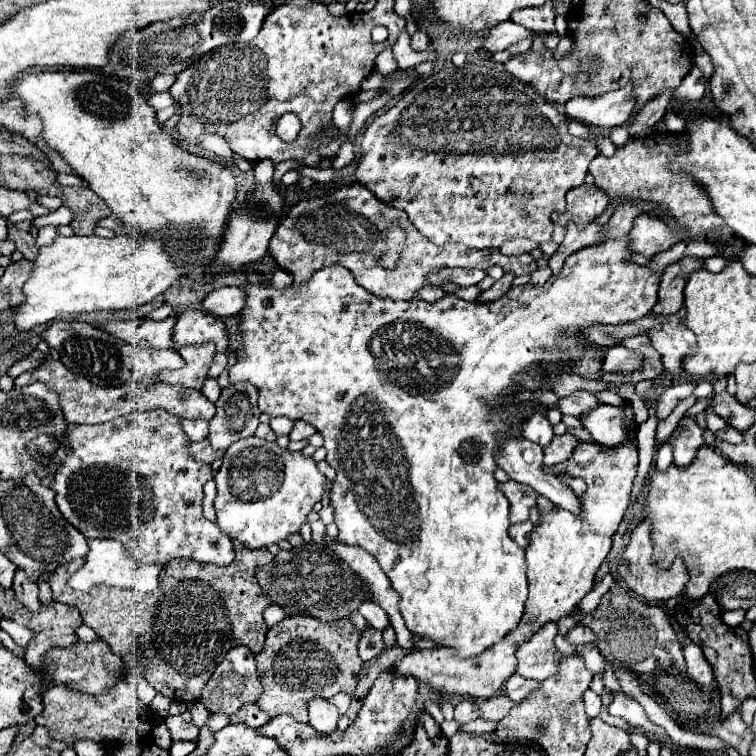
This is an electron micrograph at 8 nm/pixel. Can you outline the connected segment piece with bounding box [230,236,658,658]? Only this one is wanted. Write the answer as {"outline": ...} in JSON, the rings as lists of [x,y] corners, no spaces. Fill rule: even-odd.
{"outline":[[[628,236],[620,238],[618,242],[602,242],[578,250],[576,254],[568,256],[560,274],[552,276],[544,286],[516,286],[510,288],[504,298],[488,304],[474,304],[460,300],[456,296],[444,296],[438,302],[424,302],[424,300],[408,300],[406,304],[396,304],[390,298],[376,298],[374,294],[366,292],[362,286],[356,284],[350,270],[344,266],[328,266],[318,270],[308,282],[300,286],[288,286],[284,290],[272,288],[264,278],[254,272],[246,270],[248,284],[244,286],[246,304],[238,314],[238,326],[242,334],[242,358],[230,368],[230,382],[248,382],[258,388],[258,408],[270,416],[286,416],[290,420],[306,420],[316,428],[316,432],[324,438],[324,448],[328,450],[326,462],[336,470],[336,482],[332,488],[330,504],[334,506],[336,524],[340,528],[338,538],[348,542],[350,546],[362,546],[368,550],[390,578],[392,588],[400,594],[400,612],[408,630],[420,638],[430,638],[438,646],[450,646],[458,652],[460,658],[472,658],[492,644],[500,642],[510,630],[514,630],[524,614],[524,602],[528,596],[528,580],[526,580],[526,560],[524,550],[508,536],[510,526],[510,506],[504,494],[498,490],[494,480],[494,450],[498,446],[500,434],[520,436],[520,410],[522,402],[516,398],[524,392],[522,386],[516,382],[516,374],[528,370],[530,364],[540,362],[546,370],[558,372],[568,370],[568,358],[578,358],[586,348],[586,336],[580,334],[582,328],[590,324],[622,324],[632,322],[646,316],[656,304],[658,292],[658,276],[650,274],[646,266],[638,266],[626,262],[628,252]],[[488,402],[506,402],[494,410],[486,406]]]}

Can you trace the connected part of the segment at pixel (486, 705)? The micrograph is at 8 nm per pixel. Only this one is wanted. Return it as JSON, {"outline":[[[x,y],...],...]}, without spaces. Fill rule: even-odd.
{"outline":[[[498,694],[498,696],[492,696],[492,698],[488,698],[488,700],[480,700],[480,702],[476,702],[476,710],[480,712],[480,716],[484,718],[484,720],[500,720],[500,718],[504,718],[504,714],[508,714],[508,710],[514,706],[516,702],[512,702],[512,700],[508,700],[508,696],[504,696],[504,694]]]}

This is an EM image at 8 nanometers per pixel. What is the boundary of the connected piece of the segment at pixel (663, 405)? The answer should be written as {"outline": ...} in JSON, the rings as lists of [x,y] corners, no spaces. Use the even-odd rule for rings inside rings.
{"outline":[[[684,382],[684,384],[676,384],[676,386],[670,386],[662,392],[662,396],[658,398],[656,402],[656,416],[660,420],[664,420],[680,400],[684,400],[686,396],[690,396],[696,388],[696,382]]]}

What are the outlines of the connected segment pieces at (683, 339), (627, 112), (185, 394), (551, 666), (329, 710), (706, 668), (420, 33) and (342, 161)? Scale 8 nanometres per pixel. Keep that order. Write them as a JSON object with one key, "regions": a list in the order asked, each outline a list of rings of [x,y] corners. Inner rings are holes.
{"regions":[[[[678,314],[670,316],[656,316],[662,322],[660,330],[648,330],[646,336],[650,338],[656,352],[662,356],[662,364],[672,374],[682,374],[680,360],[684,360],[684,354],[692,350],[696,344],[696,338],[692,330],[682,326]]],[[[632,86],[592,98],[576,96],[564,106],[568,118],[576,118],[588,126],[598,126],[602,130],[626,124],[634,114],[634,108],[636,108],[636,94]]],[[[168,384],[146,388],[146,410],[154,408],[164,408],[184,420],[210,420],[216,414],[216,406],[200,390]]],[[[548,622],[528,642],[518,646],[516,674],[520,674],[522,678],[530,678],[530,680],[544,680],[556,674],[556,666],[558,666],[554,658],[556,632],[558,632],[556,622]]],[[[314,698],[308,704],[308,724],[320,732],[320,734],[332,734],[338,726],[338,708],[330,702],[326,702],[324,698]]],[[[686,644],[684,646],[684,658],[686,658],[686,672],[690,678],[694,678],[698,684],[712,684],[714,682],[712,666],[704,658],[700,646]]],[[[416,30],[416,32],[412,34],[410,46],[412,46],[412,50],[416,50],[416,52],[428,50],[428,46],[430,46],[430,36],[428,36],[428,32],[426,32],[426,30]]],[[[344,144],[344,146],[340,148],[340,152],[334,156],[334,160],[332,160],[332,166],[330,166],[330,168],[340,170],[340,168],[348,166],[352,160],[354,160],[354,152],[352,152],[352,148],[350,148],[348,144]]]]}

